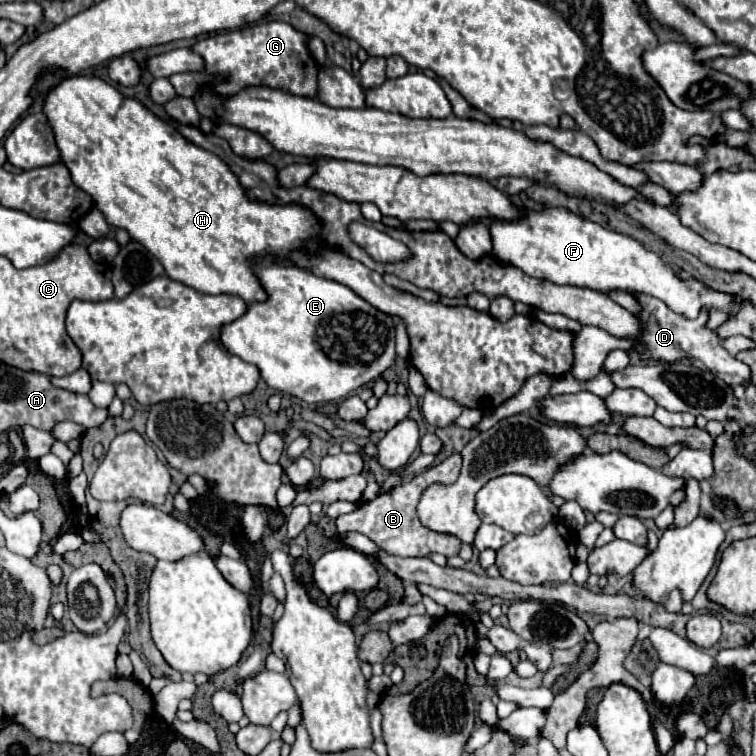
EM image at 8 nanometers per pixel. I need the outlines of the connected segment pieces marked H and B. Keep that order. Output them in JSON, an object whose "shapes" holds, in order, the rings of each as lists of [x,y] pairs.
{"shapes":[[[[68,76],[64,80],[60,80],[44,98],[44,106],[42,106],[46,118],[48,118],[48,124],[52,128],[52,134],[54,134],[54,140],[56,140],[56,146],[58,146],[58,152],[60,152],[60,162],[68,168],[70,176],[72,176],[72,182],[84,190],[86,194],[92,196],[94,204],[98,206],[98,210],[104,214],[106,222],[110,226],[116,226],[116,228],[124,228],[130,238],[134,242],[140,242],[144,248],[148,248],[158,260],[160,264],[164,266],[166,270],[166,276],[176,280],[176,282],[184,282],[186,286],[192,286],[196,292],[202,292],[202,294],[234,294],[234,296],[240,296],[242,300],[246,302],[260,302],[260,300],[266,300],[266,292],[264,288],[260,286],[258,278],[254,276],[252,272],[252,258],[258,256],[258,254],[266,254],[268,258],[274,258],[278,262],[282,262],[292,250],[298,250],[298,248],[304,248],[304,246],[310,246],[310,248],[320,248],[324,242],[320,242],[318,238],[318,232],[320,232],[320,226],[318,226],[318,218],[304,206],[300,204],[288,204],[288,206],[270,206],[270,204],[264,204],[264,202],[250,202],[244,188],[240,186],[238,178],[232,174],[232,170],[212,152],[188,142],[174,126],[170,126],[168,122],[160,120],[156,114],[152,114],[142,102],[134,100],[134,98],[128,98],[124,96],[120,90],[116,90],[112,84],[96,78],[96,76]]],[[[452,454],[442,464],[432,466],[422,474],[416,474],[412,480],[406,480],[388,492],[382,492],[376,500],[360,504],[360,508],[356,512],[346,514],[346,516],[338,516],[336,518],[338,534],[356,530],[356,532],[368,536],[370,540],[374,540],[384,552],[394,554],[394,556],[402,556],[402,558],[428,556],[430,552],[440,552],[444,556],[458,554],[460,552],[460,540],[456,536],[444,536],[444,534],[438,534],[438,532],[424,528],[420,524],[420,520],[416,518],[416,506],[419,503],[422,488],[428,488],[430,484],[436,484],[436,482],[446,484],[446,486],[456,482],[456,478],[460,474],[460,466],[462,466],[460,454]]]]}

